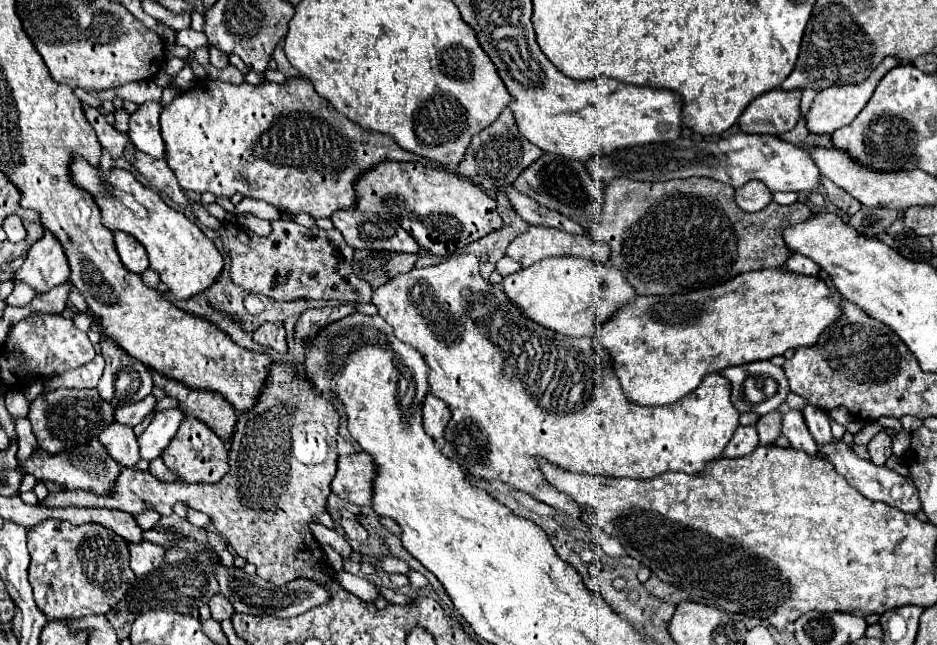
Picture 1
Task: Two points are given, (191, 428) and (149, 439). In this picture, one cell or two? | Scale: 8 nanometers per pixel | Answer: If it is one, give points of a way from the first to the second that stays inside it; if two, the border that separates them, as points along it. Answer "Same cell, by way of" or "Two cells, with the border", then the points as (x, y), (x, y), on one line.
Two cells, with the border (161, 456), (165, 447), (169, 445), (171, 439), (175, 436), (181, 421), (186, 416)

